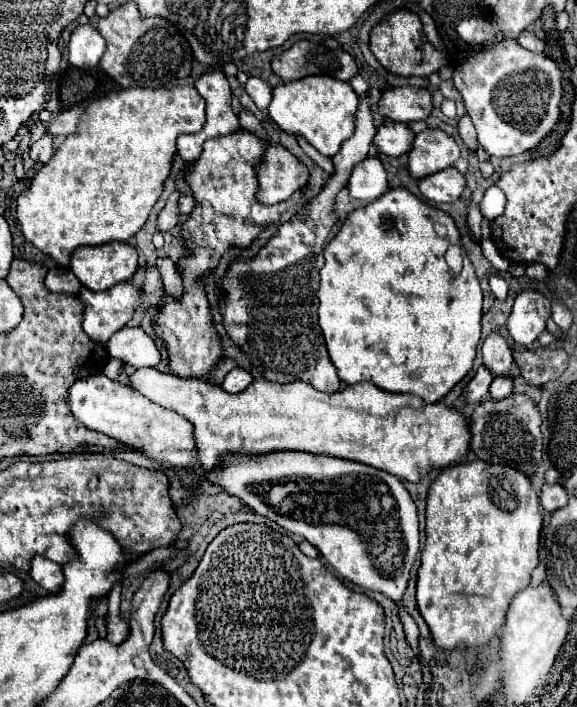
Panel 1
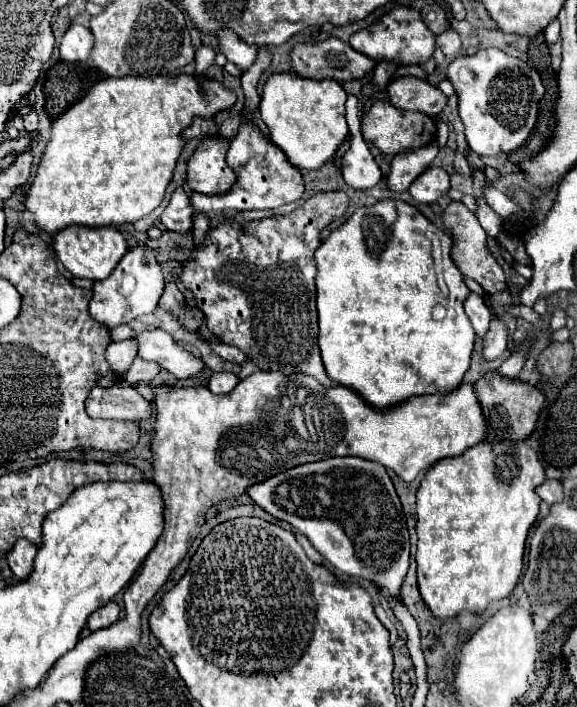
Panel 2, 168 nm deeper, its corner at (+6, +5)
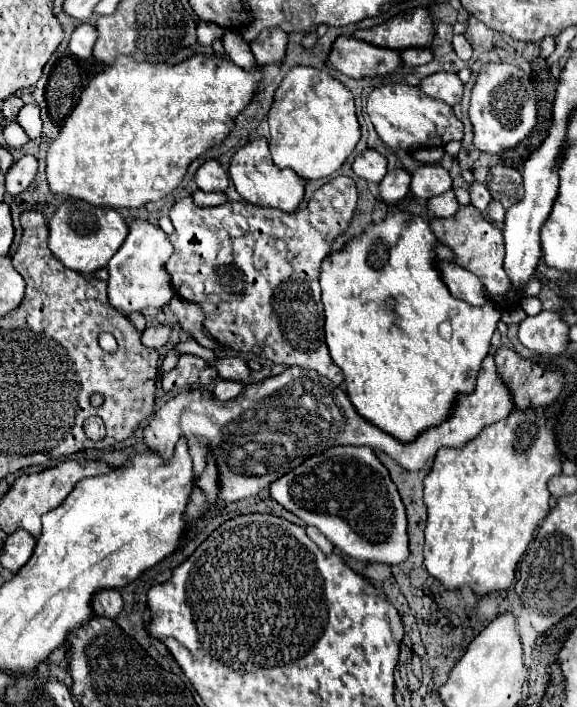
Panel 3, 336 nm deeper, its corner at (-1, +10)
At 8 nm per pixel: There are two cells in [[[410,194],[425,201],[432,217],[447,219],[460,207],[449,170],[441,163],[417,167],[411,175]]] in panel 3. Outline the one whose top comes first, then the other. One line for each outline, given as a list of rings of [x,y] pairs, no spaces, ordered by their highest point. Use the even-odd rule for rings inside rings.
[[[424,164],[411,175],[410,194],[424,201],[453,188],[447,167],[442,164]]]
[[[453,188],[426,200],[425,206],[432,217],[440,219],[447,219],[447,217],[455,215],[460,207]]]

